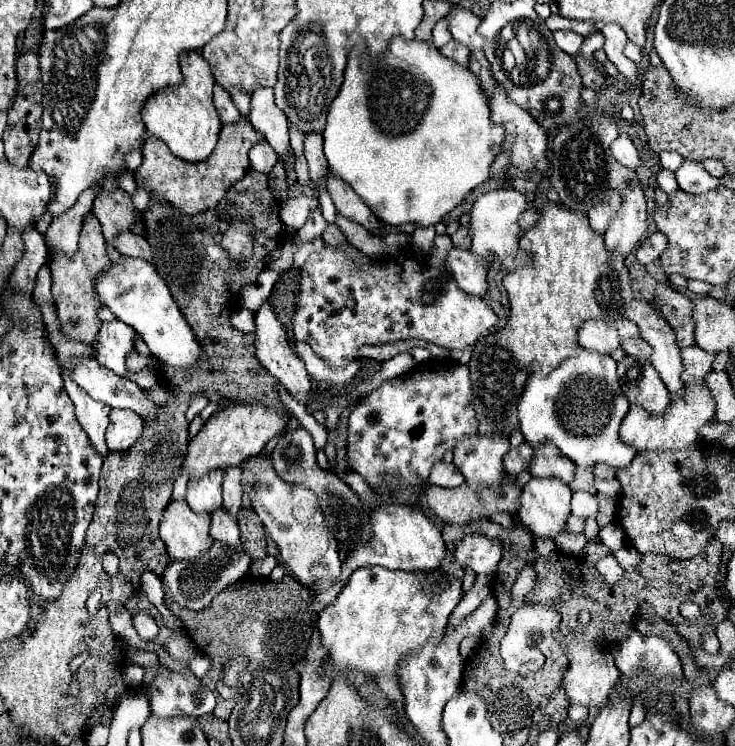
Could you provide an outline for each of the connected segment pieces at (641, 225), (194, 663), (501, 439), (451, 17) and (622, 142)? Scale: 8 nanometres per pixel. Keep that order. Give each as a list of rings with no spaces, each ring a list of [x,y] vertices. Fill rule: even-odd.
[[[628,182],[622,188],[622,206],[610,222],[606,230],[606,246],[610,252],[620,252],[628,256],[638,248],[638,244],[646,238],[648,222],[646,222],[646,196],[640,184]]]
[[[196,654],[196,656],[190,660],[190,670],[192,670],[198,678],[202,678],[202,676],[208,672],[208,668],[210,668],[210,658],[208,658],[206,654]]]
[[[490,434],[490,436],[464,436],[460,444],[454,448],[454,466],[464,474],[468,484],[484,484],[492,486],[504,476],[504,466],[502,466],[502,456],[510,450],[510,440],[506,434]]]
[[[452,8],[452,12],[446,16],[448,20],[448,28],[452,32],[452,36],[466,44],[470,50],[480,50],[484,46],[484,40],[480,40],[476,28],[480,26],[480,18],[464,8]]]
[[[620,134],[614,142],[612,142],[612,156],[626,168],[634,170],[638,166],[638,152],[636,146],[632,144],[632,140],[626,134]]]

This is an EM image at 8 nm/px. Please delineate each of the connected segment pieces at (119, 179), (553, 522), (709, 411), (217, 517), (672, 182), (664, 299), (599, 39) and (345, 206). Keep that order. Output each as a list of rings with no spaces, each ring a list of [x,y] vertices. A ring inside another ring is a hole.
[[[120,172],[118,176],[114,176],[114,180],[116,180],[116,184],[118,184],[122,190],[126,190],[128,194],[132,194],[132,192],[136,190],[136,182],[134,182],[134,176],[132,176],[130,172]]]
[[[530,478],[520,494],[520,522],[540,538],[554,538],[570,516],[570,488],[560,478]]]
[[[698,380],[696,384],[684,386],[684,390],[668,404],[664,414],[648,414],[644,408],[632,404],[628,414],[622,420],[620,426],[620,438],[624,438],[626,444],[632,444],[638,452],[646,450],[680,450],[688,448],[698,442],[698,430],[702,424],[710,422],[714,418],[714,400],[710,394],[710,388],[704,384],[704,380]]]
[[[216,508],[216,512],[212,512],[210,536],[214,540],[224,542],[226,546],[238,546],[240,544],[238,522],[232,518],[232,514],[226,508]]]
[[[660,170],[658,172],[658,186],[666,192],[666,194],[672,194],[672,192],[676,192],[678,190],[678,182],[676,182],[676,176],[674,176],[674,172],[670,172],[670,170]]]
[[[658,284],[654,290],[654,298],[656,298],[656,304],[664,320],[676,332],[678,348],[686,348],[694,344],[694,328],[692,328],[692,306],[694,304],[692,300],[672,290],[668,284]]]
[[[594,32],[594,34],[584,38],[584,44],[582,44],[578,55],[588,58],[591,62],[596,62],[596,60],[591,60],[591,56],[596,50],[603,48],[604,43],[605,38],[603,34],[601,32]]]
[[[328,170],[326,188],[328,188],[328,194],[332,196],[336,208],[342,216],[348,216],[356,224],[362,224],[368,232],[376,232],[378,228],[382,228],[382,224],[370,212],[370,208],[360,200],[360,196],[356,196],[356,192],[352,192],[350,184],[340,180],[340,176],[332,170]]]

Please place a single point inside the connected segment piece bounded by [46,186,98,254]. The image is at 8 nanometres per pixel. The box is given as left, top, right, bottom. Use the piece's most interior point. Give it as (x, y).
(63, 232)

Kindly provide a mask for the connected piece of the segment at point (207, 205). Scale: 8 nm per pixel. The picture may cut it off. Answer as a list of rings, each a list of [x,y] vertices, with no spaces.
[[[242,116],[238,122],[222,126],[218,146],[208,156],[208,160],[204,160],[204,162],[184,162],[184,160],[176,158],[162,140],[156,140],[156,136],[148,136],[144,146],[142,146],[144,162],[136,170],[136,178],[142,178],[144,186],[150,192],[156,192],[162,200],[170,202],[172,206],[180,208],[184,214],[192,216],[192,214],[214,208],[224,198],[228,188],[248,172],[248,168],[250,168],[248,150],[260,138],[262,136],[252,128],[250,120],[246,116]]]

